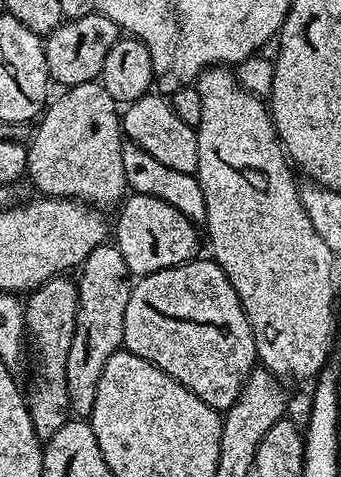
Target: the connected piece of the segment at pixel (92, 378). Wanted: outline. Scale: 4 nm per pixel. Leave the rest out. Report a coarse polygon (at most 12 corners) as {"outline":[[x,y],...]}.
{"outline":[[97,245],[76,277],[66,382],[88,419],[104,363],[123,348],[132,274]]}

